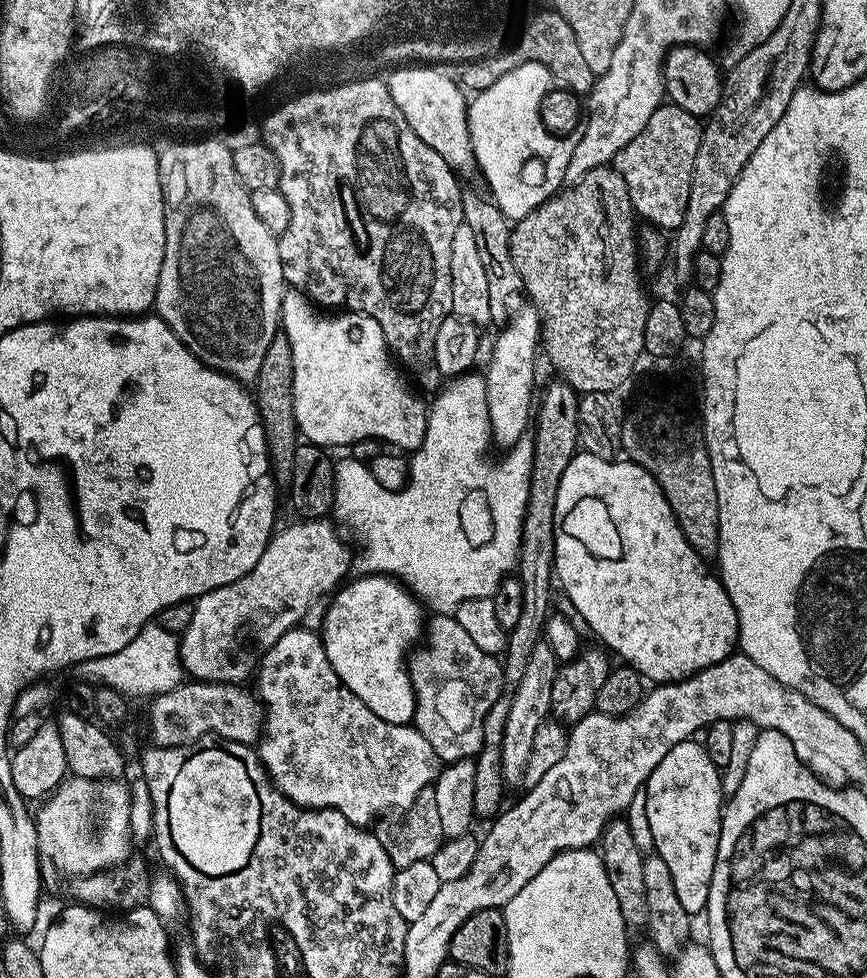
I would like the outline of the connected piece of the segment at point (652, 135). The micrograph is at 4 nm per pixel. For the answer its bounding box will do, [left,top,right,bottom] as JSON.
[611,102,702,230]

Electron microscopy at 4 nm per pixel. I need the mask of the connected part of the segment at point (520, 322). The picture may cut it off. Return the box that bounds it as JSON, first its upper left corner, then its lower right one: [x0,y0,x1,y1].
[482,306,542,450]

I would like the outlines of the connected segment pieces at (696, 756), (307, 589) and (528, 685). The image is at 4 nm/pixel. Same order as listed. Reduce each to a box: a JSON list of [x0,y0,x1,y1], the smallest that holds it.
[[642,739,726,914],[179,519,354,684],[501,643,558,785]]

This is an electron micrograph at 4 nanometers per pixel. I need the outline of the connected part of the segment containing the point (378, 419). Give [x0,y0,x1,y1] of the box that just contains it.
[280,290,429,454]

